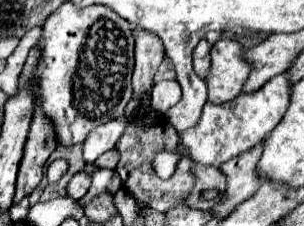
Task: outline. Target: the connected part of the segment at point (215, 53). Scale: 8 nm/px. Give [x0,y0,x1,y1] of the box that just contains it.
[205,39,249,105]

